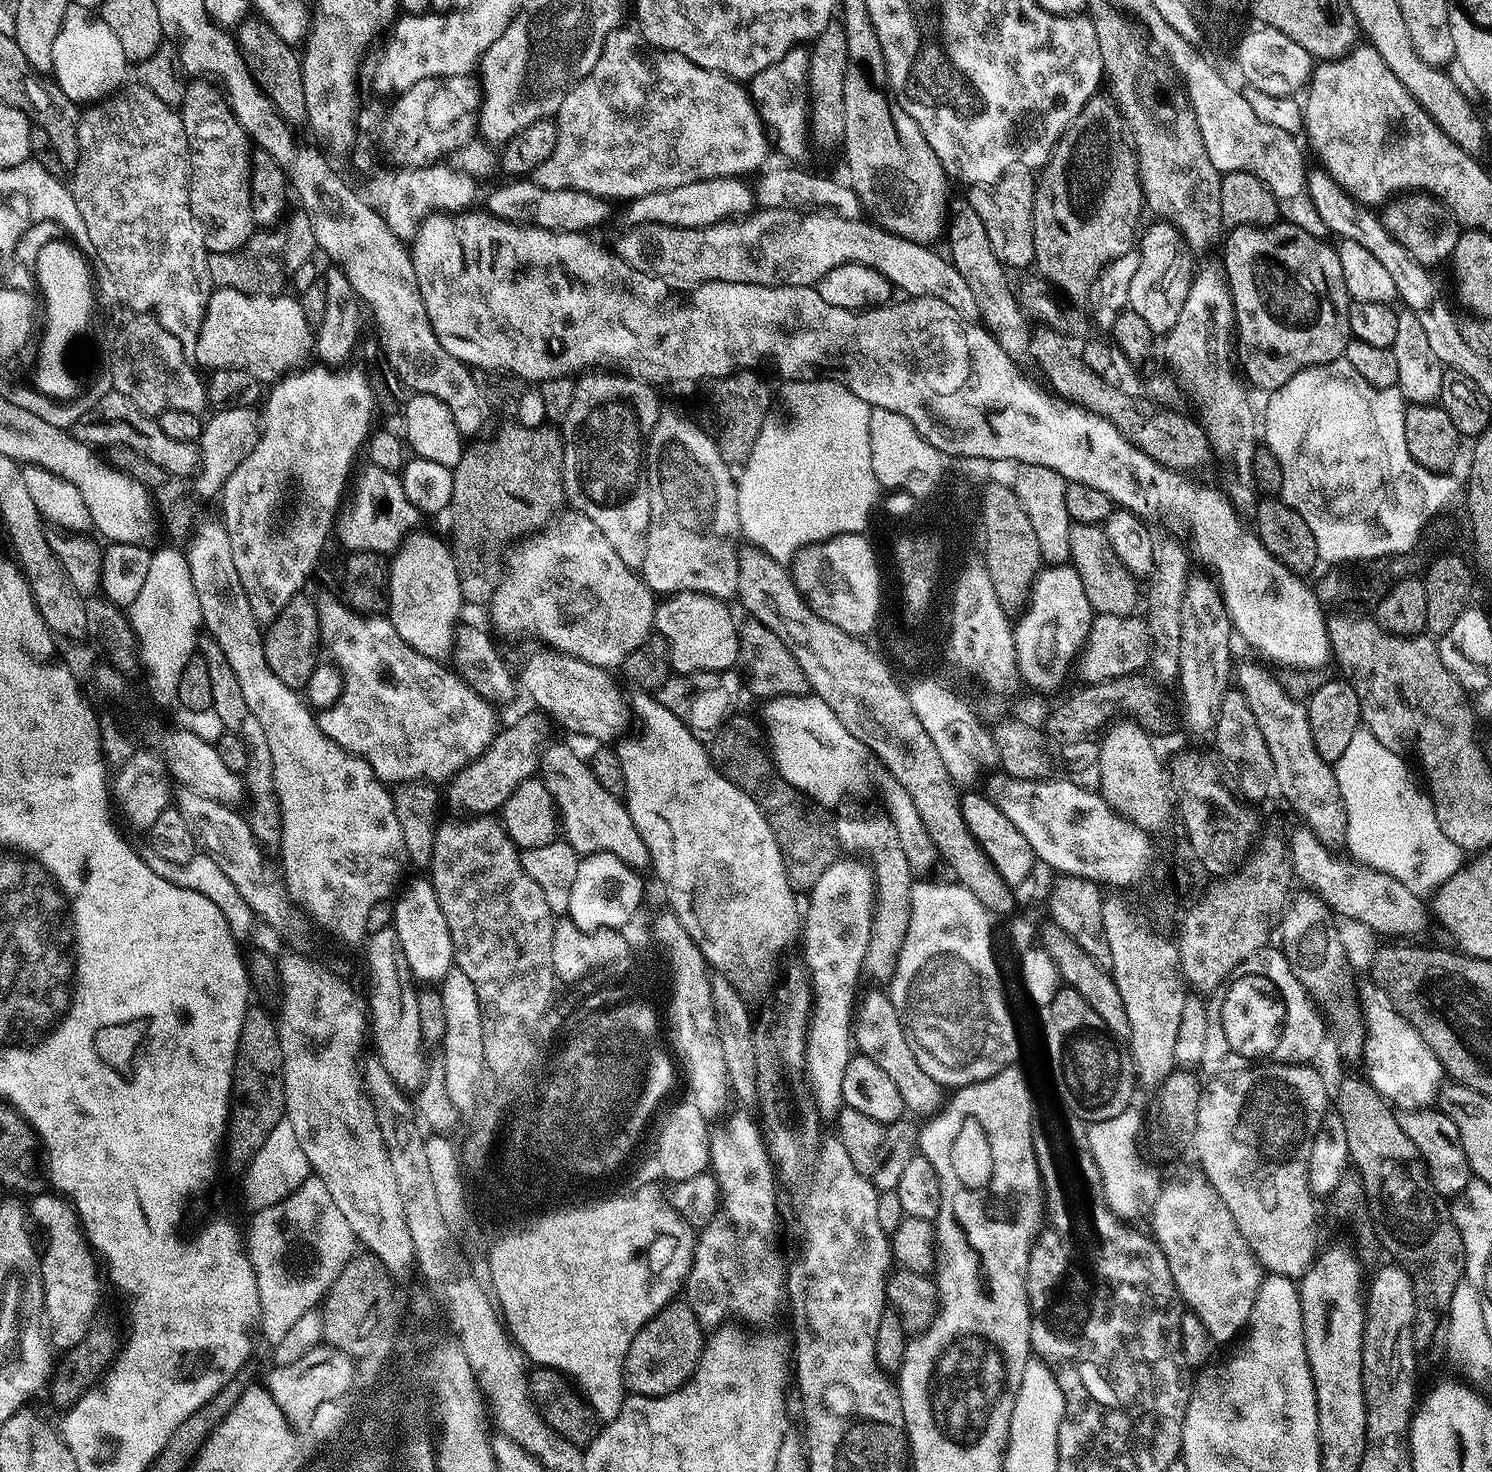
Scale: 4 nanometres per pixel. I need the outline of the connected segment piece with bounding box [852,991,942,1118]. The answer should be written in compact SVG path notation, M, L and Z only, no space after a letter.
M887 991L868 992L864 997L863 995L859 997L854 1008L852 1039L859 1055L866 1057L874 1066L878 1066L878 1070L882 1070L882 1074L886 1074L886 1078L894 1082L909 1113L917 1112L920 1118L927 1118L941 1107L942 1086L934 1082L934 1078L930 1078L930 1074L922 1070L922 1066L918 1066L918 1058L904 1038L904 1027L898 1018L898 1010L894 1010L892 997Z

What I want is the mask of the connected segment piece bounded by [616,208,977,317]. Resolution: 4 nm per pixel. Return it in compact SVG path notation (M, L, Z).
M764 208L741 222L725 222L709 228L642 224L631 227L628 232L616 246L620 259L642 274L665 280L677 290L691 290L710 282L816 286L823 276L838 266L861 264L884 276L893 289L900 291L901 288L905 297L933 296L944 300L946 306L954 306L954 310L966 317L977 311L976 296L970 286L966 286L966 278L962 278L943 255L940 257L935 247L904 240L864 218L843 220L835 214Z

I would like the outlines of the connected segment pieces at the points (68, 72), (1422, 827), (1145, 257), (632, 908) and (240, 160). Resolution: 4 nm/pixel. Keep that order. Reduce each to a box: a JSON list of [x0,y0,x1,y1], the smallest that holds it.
[[51,2,130,106],[1334,728,1466,894],[1128,220,1194,334],[566,852,642,932],[182,83,254,253]]

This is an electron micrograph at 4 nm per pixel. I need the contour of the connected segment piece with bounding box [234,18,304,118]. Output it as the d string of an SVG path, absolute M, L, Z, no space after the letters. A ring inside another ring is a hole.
M248 18L235 29L234 39L244 55L244 61L252 72L253 79L259 84L265 96L278 106L281 116L301 115L302 108L297 102L303 101L304 87L302 86L302 60L297 49L288 45L271 26L256 18ZM292 99L296 99L296 104Z

